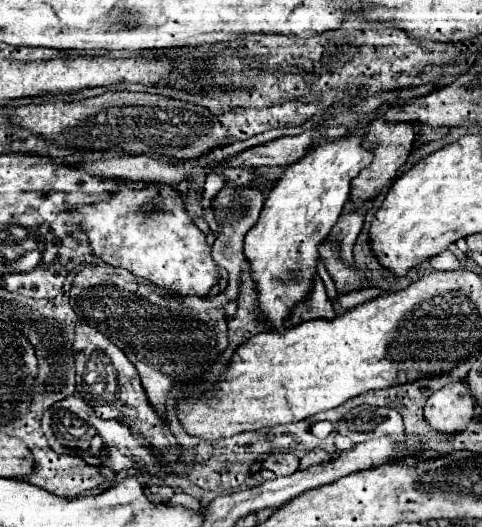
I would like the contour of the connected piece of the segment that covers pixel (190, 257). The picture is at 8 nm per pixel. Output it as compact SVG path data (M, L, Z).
M120 181L108 201L100 201L94 205L78 205L76 211L82 217L80 231L88 235L92 253L98 259L112 267L124 267L132 275L154 283L158 289L162 289L162 295L208 297L210 289L220 279L218 265L212 261L210 245L206 243L204 233L194 225L180 193L166 183L138 183L136 187L130 187L126 181Z

